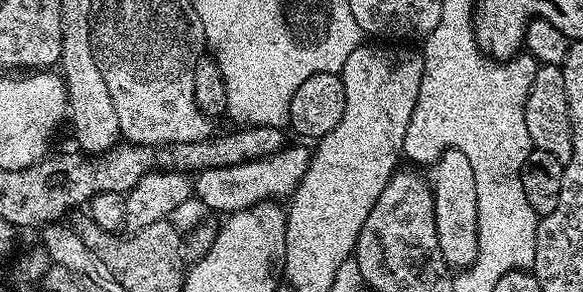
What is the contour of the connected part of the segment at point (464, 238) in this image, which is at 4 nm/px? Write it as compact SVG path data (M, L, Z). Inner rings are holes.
M448 148L435 163L432 176L435 197L435 219L438 229L439 248L449 268L471 267L480 251L478 245L478 201L474 169L463 151Z

